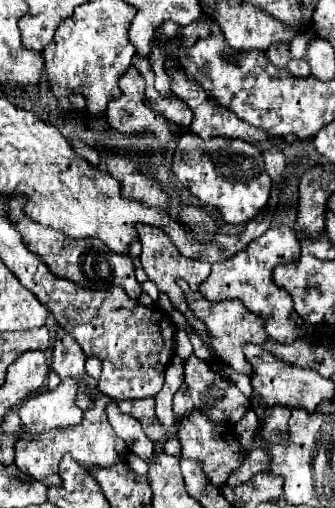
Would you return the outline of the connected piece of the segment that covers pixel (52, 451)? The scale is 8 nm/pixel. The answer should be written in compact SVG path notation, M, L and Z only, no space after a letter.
M96 399L94 407L84 411L84 419L78 427L66 427L66 429L54 429L48 433L40 435L40 447L38 447L38 457L36 457L36 447L32 445L30 435L22 435L16 442L16 465L22 473L30 475L32 479L52 487L52 485L62 485L62 477L58 473L58 463L62 455L72 455L72 459L86 471L96 469L96 467L112 467L118 461L126 459L128 447L120 437L116 437L112 425L106 419L106 399Z

